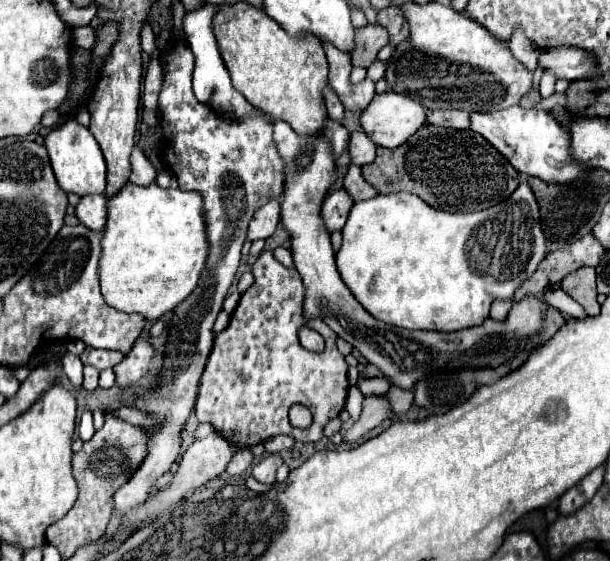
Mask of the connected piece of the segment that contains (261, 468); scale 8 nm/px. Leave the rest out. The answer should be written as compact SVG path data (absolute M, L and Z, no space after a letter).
M265 455L255 467L253 467L253 477L259 483L275 483L275 471L281 465L281 457L279 455Z

